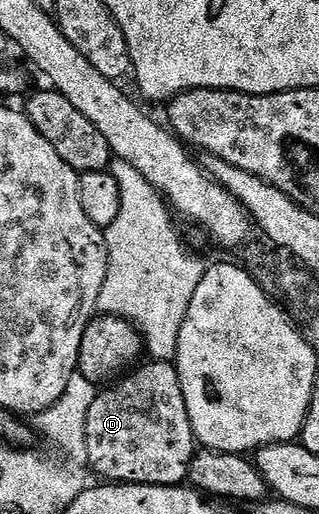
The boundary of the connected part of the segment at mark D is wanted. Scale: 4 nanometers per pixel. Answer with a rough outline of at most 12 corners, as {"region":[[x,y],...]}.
{"region":[[174,362],[96,394],[89,467],[112,484],[188,482],[197,440]]}

